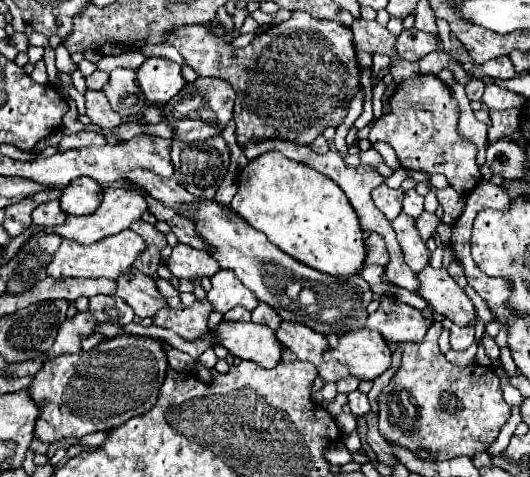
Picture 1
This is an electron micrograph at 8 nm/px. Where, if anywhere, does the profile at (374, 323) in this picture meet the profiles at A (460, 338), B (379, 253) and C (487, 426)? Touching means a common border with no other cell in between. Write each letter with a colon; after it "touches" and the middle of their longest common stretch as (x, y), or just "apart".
A: apart
B: apart
C: touches (413, 341)

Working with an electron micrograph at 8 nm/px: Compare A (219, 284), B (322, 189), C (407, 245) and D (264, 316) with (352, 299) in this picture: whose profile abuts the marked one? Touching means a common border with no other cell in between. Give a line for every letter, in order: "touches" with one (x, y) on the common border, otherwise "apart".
A: touches (242, 282)
B: touches (288, 253)
C: apart
D: touches (272, 308)

